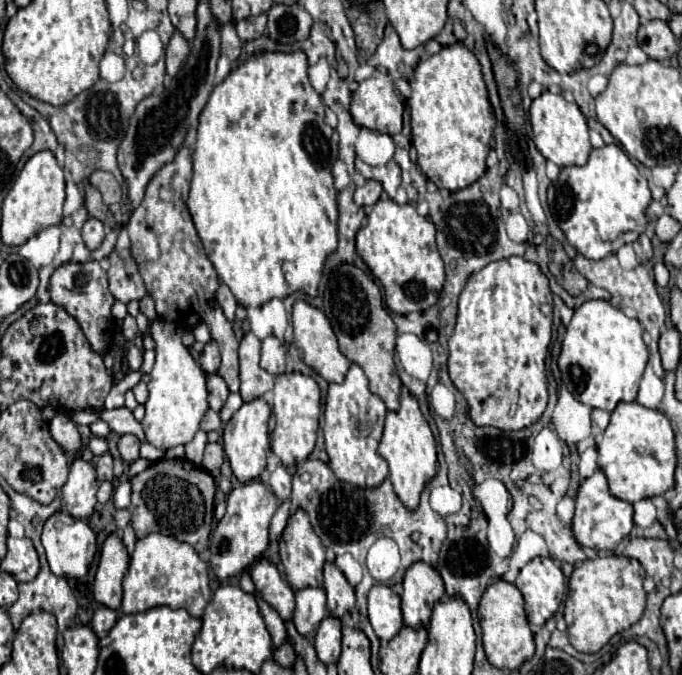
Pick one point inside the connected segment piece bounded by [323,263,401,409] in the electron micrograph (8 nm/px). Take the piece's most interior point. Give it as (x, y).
(352, 301)

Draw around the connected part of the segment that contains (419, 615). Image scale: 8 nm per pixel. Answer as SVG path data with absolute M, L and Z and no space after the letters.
M415 561L403 577L401 611L405 625L415 627L417 623L425 623L427 627L433 603L443 595L445 587L439 571L425 561Z

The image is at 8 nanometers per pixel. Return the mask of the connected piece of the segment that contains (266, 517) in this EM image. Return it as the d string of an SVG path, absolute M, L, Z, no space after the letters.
M259 479L249 481L249 483L241 483L239 487L229 491L227 513L217 523L217 527L211 535L211 543L209 543L209 551L211 551L209 561L215 569L215 575L221 581L241 575L267 549L269 523L271 523L271 517L275 515L275 509L277 509L277 497Z

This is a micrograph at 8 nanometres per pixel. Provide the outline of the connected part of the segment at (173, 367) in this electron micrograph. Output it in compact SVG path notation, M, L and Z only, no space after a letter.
M155 319L149 325L149 333L155 341L155 365L151 369L149 399L145 403L145 417L141 421L145 439L159 447L171 449L177 445L185 445L193 439L199 429L199 423L209 409L207 405L207 389L205 389L205 371L191 357L189 349L181 343L183 329L173 321Z

